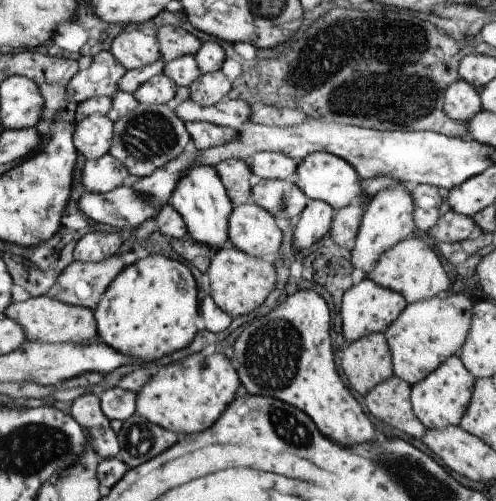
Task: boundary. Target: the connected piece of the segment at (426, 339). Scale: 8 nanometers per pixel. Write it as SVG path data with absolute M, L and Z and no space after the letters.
M447 291L432 298L407 304L383 332L390 356L392 376L410 386L426 378L448 357L458 356L468 334L473 304L462 294Z

